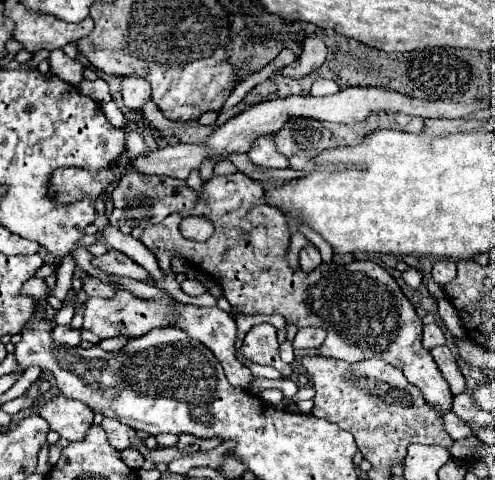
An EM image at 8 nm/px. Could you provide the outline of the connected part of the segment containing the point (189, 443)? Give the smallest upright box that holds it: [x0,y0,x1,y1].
[177,433,221,453]

